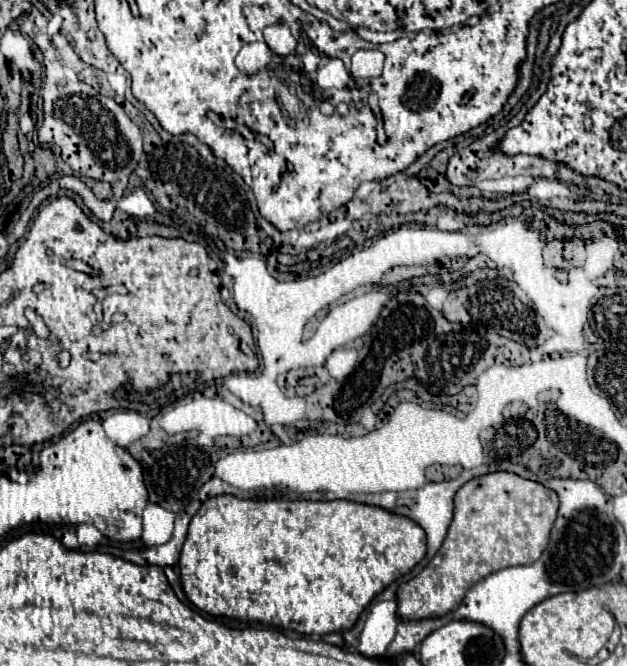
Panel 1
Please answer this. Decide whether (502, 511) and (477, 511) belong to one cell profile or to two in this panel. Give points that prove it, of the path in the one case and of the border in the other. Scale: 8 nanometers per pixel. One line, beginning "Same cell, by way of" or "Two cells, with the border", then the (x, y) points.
Same cell, by way of (492, 506)

